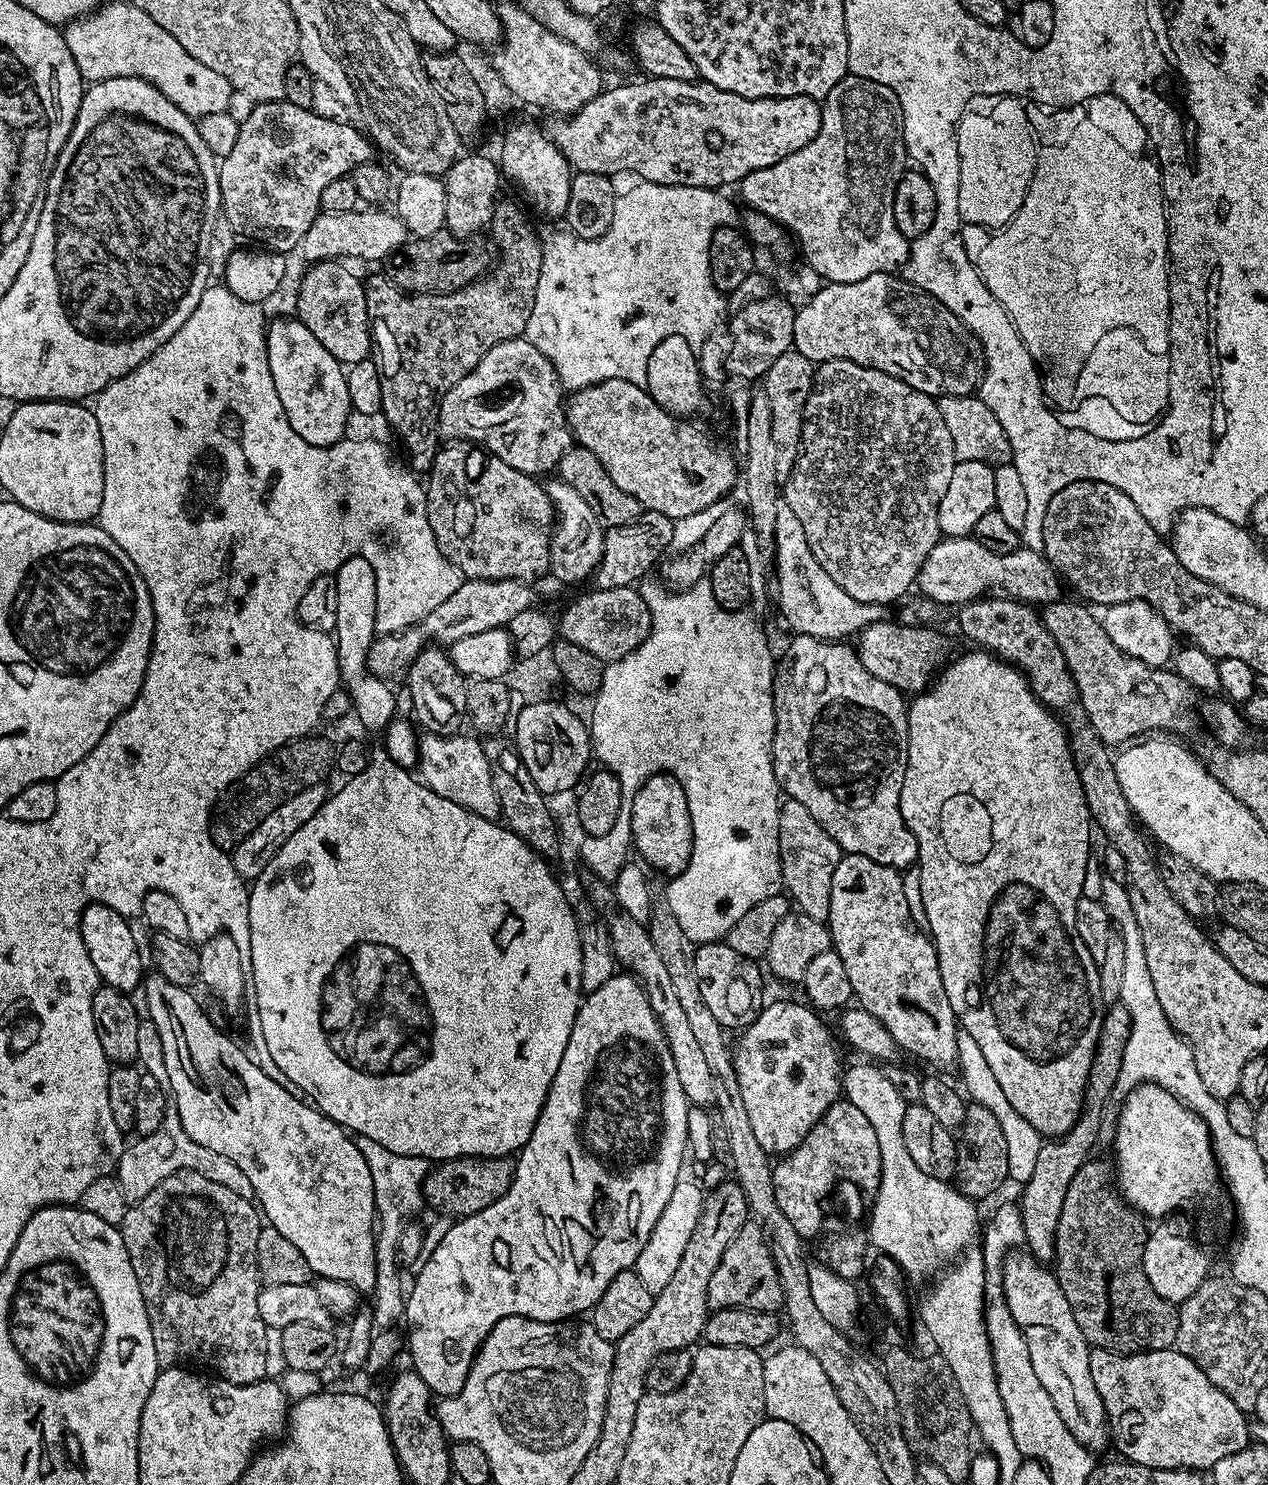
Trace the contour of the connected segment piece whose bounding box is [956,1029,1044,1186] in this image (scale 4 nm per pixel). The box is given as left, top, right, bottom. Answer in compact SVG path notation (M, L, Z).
M963 1029L957 1031L956 1041L958 1042L957 1065L962 1074L965 1086L963 1089L972 1102L980 1103L988 1108L998 1119L1007 1141L1009 1179L1013 1183L1016 1182L1016 1185L1023 1186L1034 1174L1039 1151L1044 1143L1043 1137L1007 1101L1006 1094L1003 1093L1002 1086L998 1083L998 1078L991 1073L986 1058L982 1058L982 1050L978 1042L974 1042L974 1038Z

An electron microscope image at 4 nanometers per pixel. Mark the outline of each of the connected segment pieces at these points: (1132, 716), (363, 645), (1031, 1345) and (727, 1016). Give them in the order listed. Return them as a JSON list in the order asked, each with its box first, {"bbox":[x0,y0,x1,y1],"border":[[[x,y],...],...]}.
[{"bbox":[1042,598,1198,746],"border":[[[1067,598],[1053,600],[1051,604],[1043,605],[1042,619],[1046,630],[1054,638],[1054,642],[1058,642],[1066,658],[1068,668],[1078,686],[1078,694],[1082,698],[1082,706],[1086,710],[1090,726],[1094,726],[1098,738],[1102,738],[1102,742],[1109,746],[1115,744],[1124,746],[1145,734],[1176,734],[1172,732],[1190,731],[1192,723],[1196,720],[1196,699],[1198,699],[1196,688],[1167,667],[1149,668],[1148,664],[1118,650],[1118,646],[1110,642],[1103,623],[1097,617],[1096,620],[1092,617],[1093,609],[1083,603],[1080,604],[1071,604]]]},{"bbox":[333,557,397,734],"border":[[[350,557],[335,571],[334,579],[337,591],[337,621],[333,635],[336,642],[337,673],[349,696],[349,703],[351,704],[354,716],[356,712],[359,722],[366,729],[378,734],[388,727],[391,720],[397,715],[397,710],[395,691],[392,688],[388,688],[387,684],[389,683],[387,681],[373,675],[367,669],[369,650],[372,648],[372,644],[378,634],[375,624],[377,598],[374,568],[372,568],[368,560],[362,557]]]},{"bbox":[1003,1250,1110,1454],"border":[[[1013,1250],[1004,1260],[1003,1272],[1006,1304],[1022,1332],[1022,1338],[1026,1338],[1026,1350],[1030,1350],[1030,1363],[1034,1365],[1034,1374],[1038,1374],[1038,1382],[1042,1382],[1046,1394],[1054,1398],[1054,1410],[1058,1410],[1062,1422],[1066,1422],[1070,1434],[1074,1434],[1074,1438],[1078,1438],[1089,1452],[1099,1454],[1110,1444],[1106,1410],[1102,1406],[1102,1398],[1098,1398],[1098,1390],[1094,1390],[1094,1378],[1090,1378],[1088,1339],[1082,1330],[1078,1330],[1078,1322],[1074,1322],[1074,1310],[1070,1310],[1070,1302],[1066,1302],[1066,1294],[1062,1294],[1055,1271],[1037,1261],[1029,1251]]]},{"bbox":[694,942,766,1030],"border":[[[725,942],[701,944],[695,949],[695,955],[694,971],[698,978],[702,999],[706,1002],[707,1009],[717,1018],[721,1027],[725,1030],[731,1030],[731,1028],[744,1030],[752,1026],[755,1020],[757,1023],[761,1019],[766,1003],[766,997],[764,997],[764,976],[760,973],[761,965],[755,960],[738,954],[737,950],[732,950],[731,946]]]}]

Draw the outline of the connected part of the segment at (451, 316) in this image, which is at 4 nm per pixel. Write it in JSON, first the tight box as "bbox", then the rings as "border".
{"bbox":[364,202,539,474],"border":[[[504,202],[497,203],[496,209],[492,211],[492,222],[490,225],[490,233],[492,232],[491,239],[498,246],[505,248],[505,255],[507,259],[503,267],[495,272],[491,280],[482,278],[480,282],[476,282],[476,286],[468,288],[465,292],[460,292],[459,295],[451,295],[444,297],[438,295],[435,299],[429,299],[425,294],[409,294],[396,287],[395,283],[388,282],[383,284],[382,281],[376,280],[371,285],[370,283],[365,287],[364,293],[366,294],[366,310],[368,311],[368,320],[372,323],[372,339],[374,341],[375,351],[380,352],[378,357],[378,367],[380,373],[380,386],[381,386],[381,406],[380,412],[382,416],[388,419],[390,427],[396,431],[398,439],[404,443],[404,448],[408,451],[408,456],[412,459],[410,468],[413,473],[427,474],[432,471],[432,460],[436,457],[438,451],[438,421],[440,419],[440,403],[442,398],[447,394],[452,387],[458,382],[462,382],[462,378],[466,378],[466,374],[470,374],[470,370],[474,370],[474,366],[478,366],[478,362],[482,362],[482,358],[486,354],[486,350],[490,350],[498,342],[506,342],[507,340],[516,339],[515,332],[520,332],[524,326],[525,320],[528,318],[528,310],[531,308],[533,285],[536,284],[537,265],[539,263],[539,252],[537,252],[536,240],[533,240],[532,232],[529,232],[528,224],[525,224],[525,219],[529,213],[523,207],[519,208],[516,204],[504,204]]]}

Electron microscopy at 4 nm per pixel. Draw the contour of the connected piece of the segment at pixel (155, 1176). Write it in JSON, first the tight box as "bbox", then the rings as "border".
{"bbox":[114,1110,253,1205],"border":[[[170,1110],[166,1118],[162,1118],[162,1126],[158,1126],[154,1134],[141,1136],[133,1141],[120,1155],[114,1173],[115,1180],[129,1205],[137,1204],[142,1198],[146,1198],[146,1194],[150,1194],[150,1190],[154,1190],[158,1182],[170,1178],[170,1174],[175,1172],[197,1172],[210,1178],[210,1182],[218,1182],[218,1186],[226,1186],[226,1190],[234,1190],[234,1194],[242,1198],[253,1199],[250,1178],[246,1178],[246,1174],[242,1174],[242,1170],[238,1170],[238,1166],[230,1162],[230,1158],[214,1154],[214,1150],[198,1146],[198,1142],[191,1140],[186,1130],[182,1130],[182,1122],[174,1110]]]}

